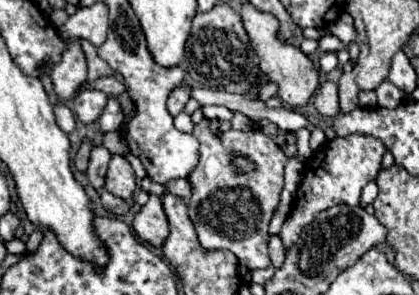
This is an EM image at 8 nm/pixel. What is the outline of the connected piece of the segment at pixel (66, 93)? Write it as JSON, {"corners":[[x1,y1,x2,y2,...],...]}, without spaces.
{"corners":[[77,39,67,43,67,49,63,51,61,61,55,63,51,69,51,79,55,85,57,97,63,101,71,99,79,91,81,83,87,79,85,53]]}

